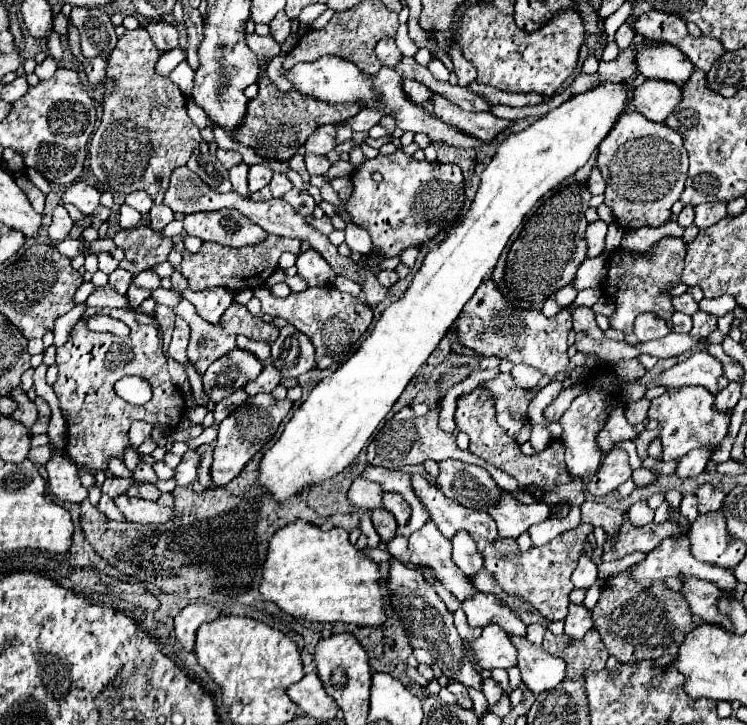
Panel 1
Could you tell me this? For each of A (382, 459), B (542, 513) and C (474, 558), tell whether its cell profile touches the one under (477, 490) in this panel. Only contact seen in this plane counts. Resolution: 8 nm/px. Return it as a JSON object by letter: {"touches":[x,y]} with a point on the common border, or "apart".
{"A":{"touches":[485,469]},"B":{"touches":[512,498]},"C":"apart"}

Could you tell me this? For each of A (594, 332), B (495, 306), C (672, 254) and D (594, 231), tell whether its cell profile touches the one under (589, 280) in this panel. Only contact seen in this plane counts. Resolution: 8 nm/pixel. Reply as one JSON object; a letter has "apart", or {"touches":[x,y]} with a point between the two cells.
{"A":"apart","B":{"touches":[588,287]},"C":{"touches":[606,273]},"D":{"touches":[595,256]}}

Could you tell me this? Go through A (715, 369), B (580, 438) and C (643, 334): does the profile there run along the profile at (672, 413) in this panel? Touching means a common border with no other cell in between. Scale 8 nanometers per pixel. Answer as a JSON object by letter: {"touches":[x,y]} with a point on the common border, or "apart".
{"A":{"touches":[692,385]},"B":"apart","C":"apart"}

